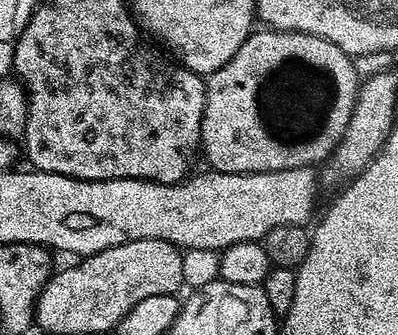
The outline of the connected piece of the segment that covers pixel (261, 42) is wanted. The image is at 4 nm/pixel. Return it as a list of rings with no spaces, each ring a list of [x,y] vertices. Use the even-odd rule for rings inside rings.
[[[256,29],[222,69],[207,76],[200,139],[211,170],[249,175],[296,167],[296,161],[304,157],[304,149],[300,145],[286,147],[284,141],[278,141],[280,137],[274,135],[274,113],[280,113],[280,117],[290,115],[292,107],[288,101],[328,101],[334,93],[330,87],[296,87],[296,93],[284,93],[278,69],[284,61],[292,59],[286,51],[328,51],[322,47],[323,40],[303,31]]]

